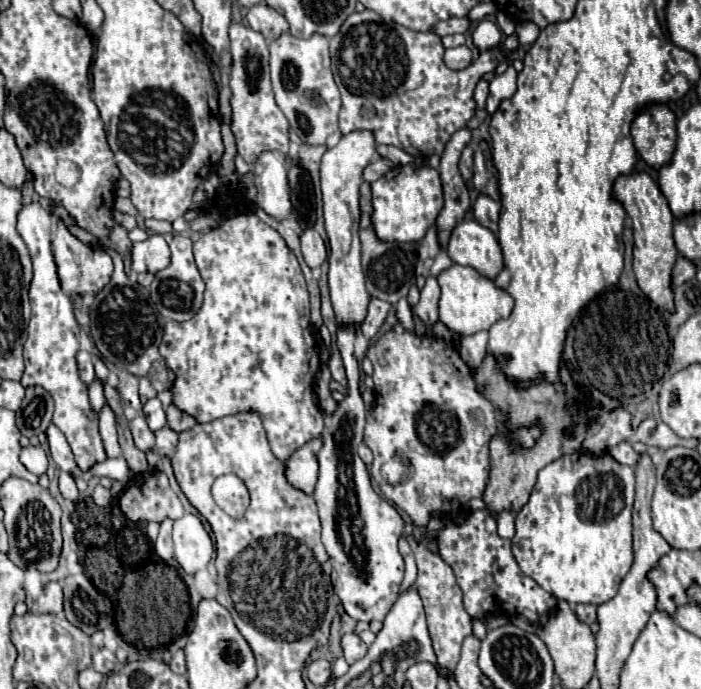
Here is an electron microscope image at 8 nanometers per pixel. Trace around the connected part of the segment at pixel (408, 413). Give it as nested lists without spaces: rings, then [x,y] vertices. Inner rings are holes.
[[[388,331],[370,349],[368,359],[374,365],[374,409],[368,411],[364,443],[374,453],[374,463],[370,473],[378,483],[382,495],[392,501],[398,509],[406,511],[416,527],[426,527],[434,513],[454,517],[462,513],[472,497],[482,497],[488,481],[488,443],[496,435],[496,409],[490,399],[486,399],[472,377],[470,367],[462,361],[460,353],[438,337],[418,337],[416,333]],[[396,455],[408,457],[412,465],[410,479],[402,483],[390,483],[382,475],[382,465]]]

